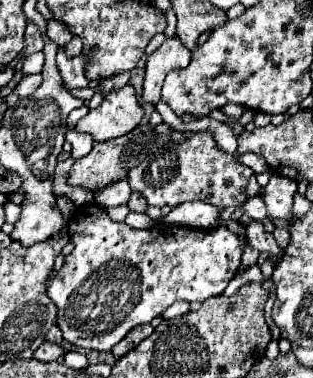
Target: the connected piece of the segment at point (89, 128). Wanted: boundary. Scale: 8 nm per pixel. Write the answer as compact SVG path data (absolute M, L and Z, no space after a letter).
M127 83L125 87L109 93L97 109L79 119L75 131L89 133L93 141L109 141L133 131L141 119L143 109L137 101L135 87Z

